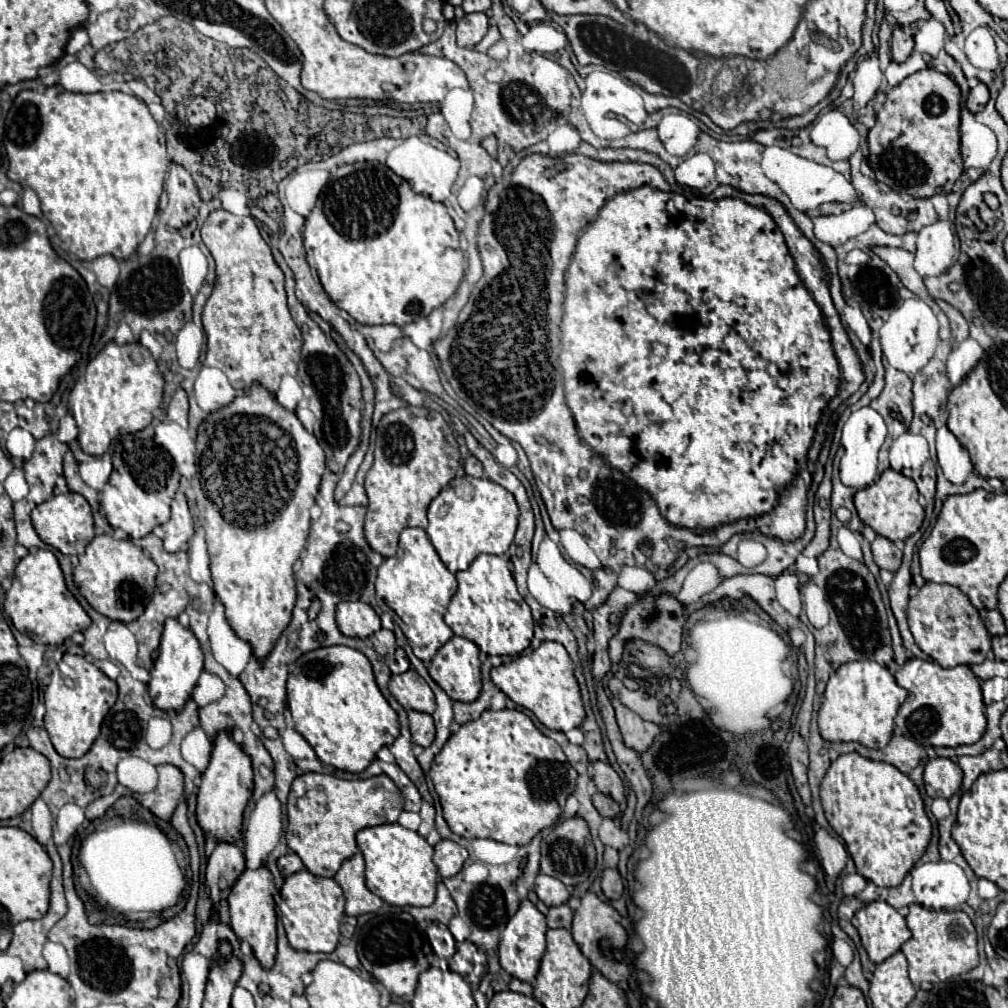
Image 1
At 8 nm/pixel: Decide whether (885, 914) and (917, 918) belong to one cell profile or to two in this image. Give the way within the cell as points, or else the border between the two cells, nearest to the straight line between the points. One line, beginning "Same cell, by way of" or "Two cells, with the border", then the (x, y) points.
Two cells, with the border (901, 951), (902, 945), (911, 937), (911, 931), (906, 923), (904, 913)

